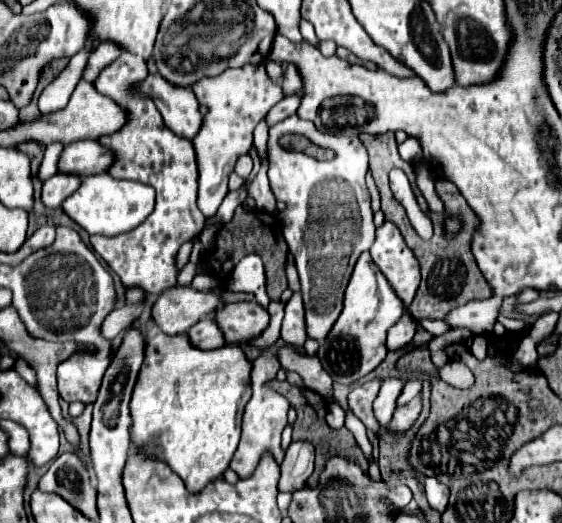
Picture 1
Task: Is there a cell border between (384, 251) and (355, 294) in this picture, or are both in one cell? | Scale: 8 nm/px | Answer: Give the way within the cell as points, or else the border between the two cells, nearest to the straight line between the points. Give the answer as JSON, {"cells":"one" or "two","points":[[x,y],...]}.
{"cells":"two","points":[[369,252],[372,256],[372,261],[386,276],[396,295],[400,297],[406,307]]}

